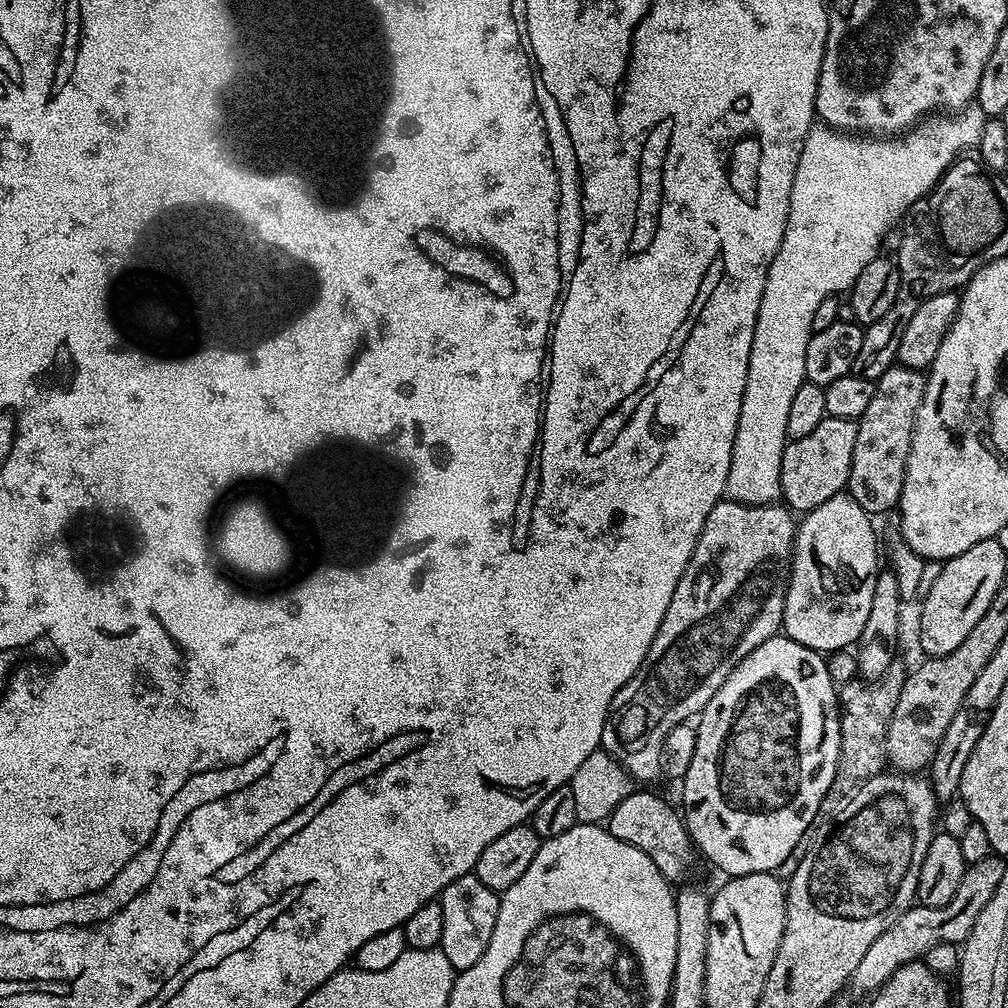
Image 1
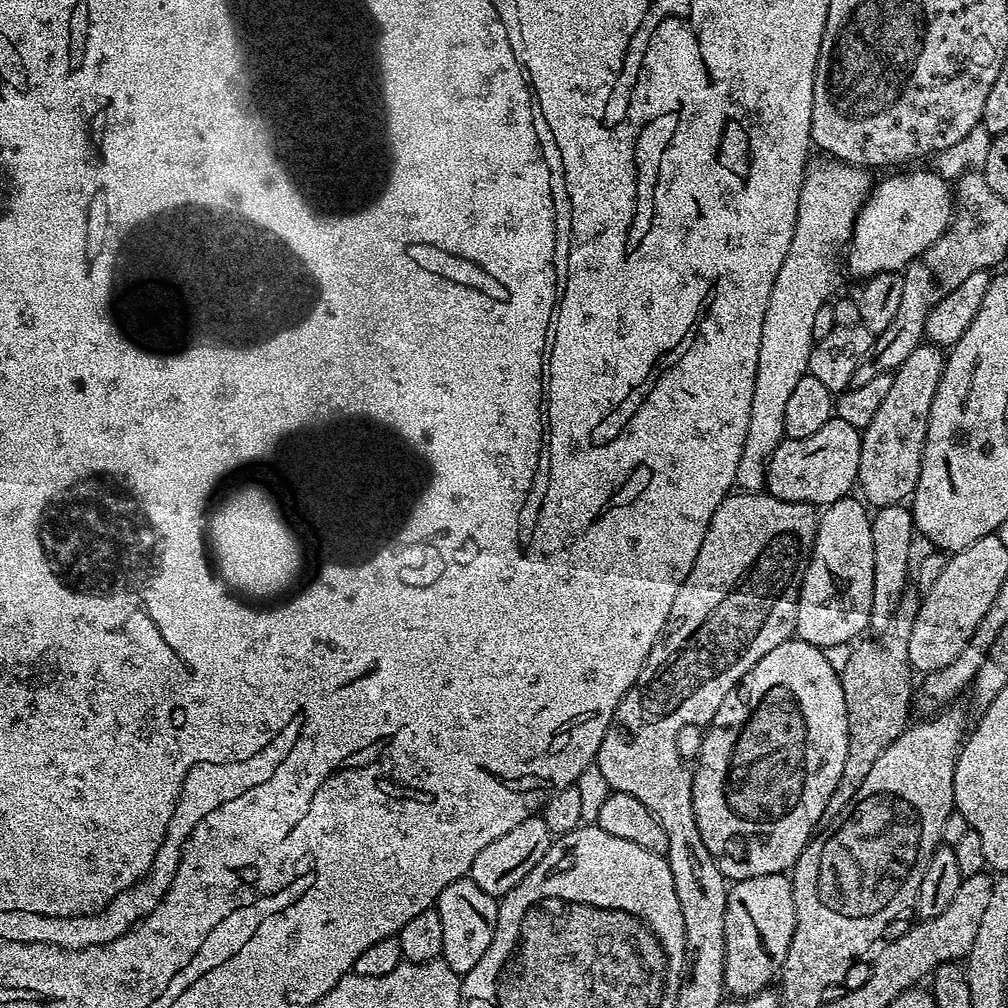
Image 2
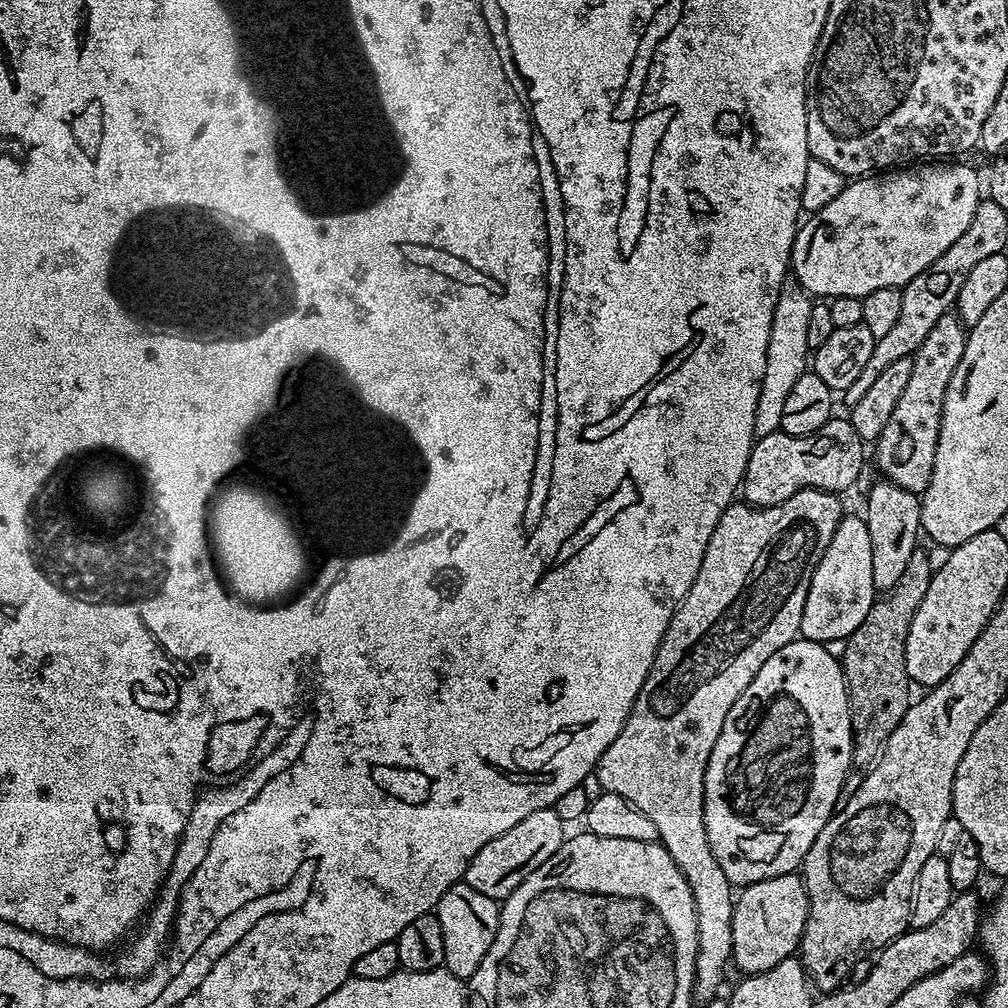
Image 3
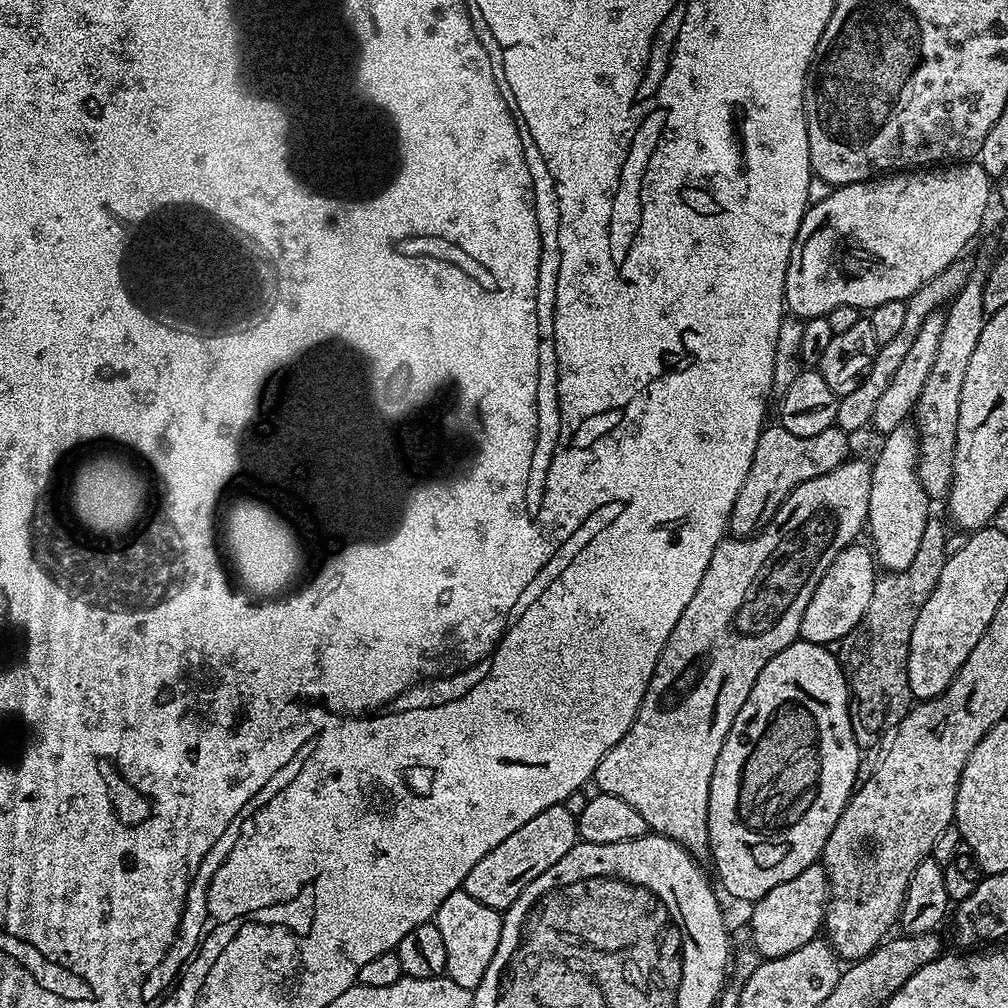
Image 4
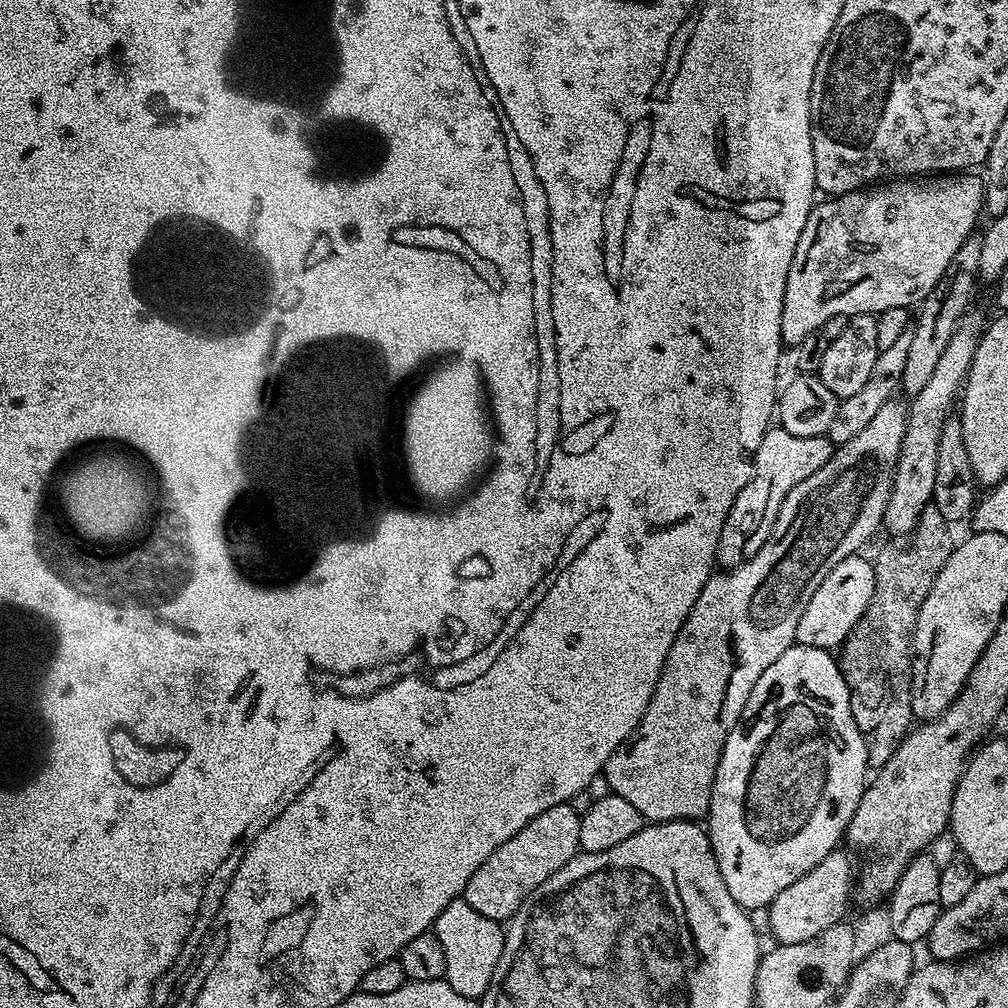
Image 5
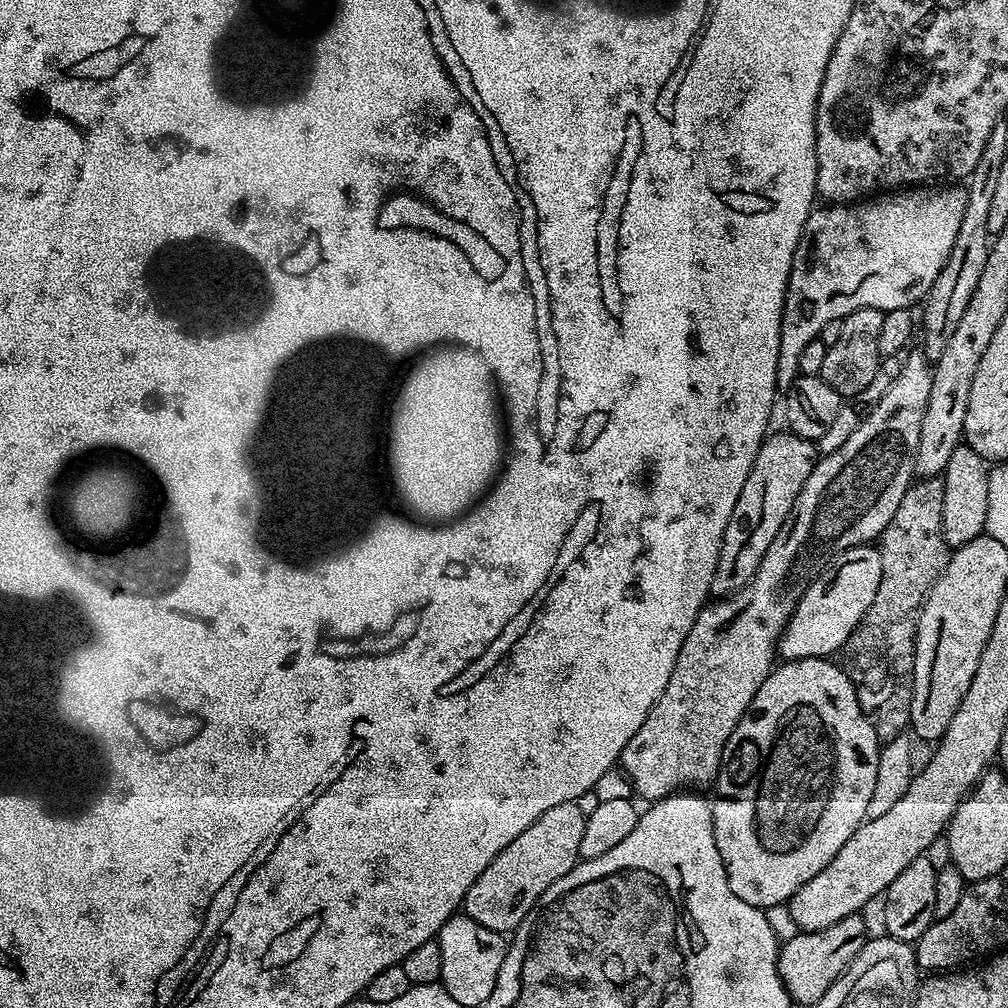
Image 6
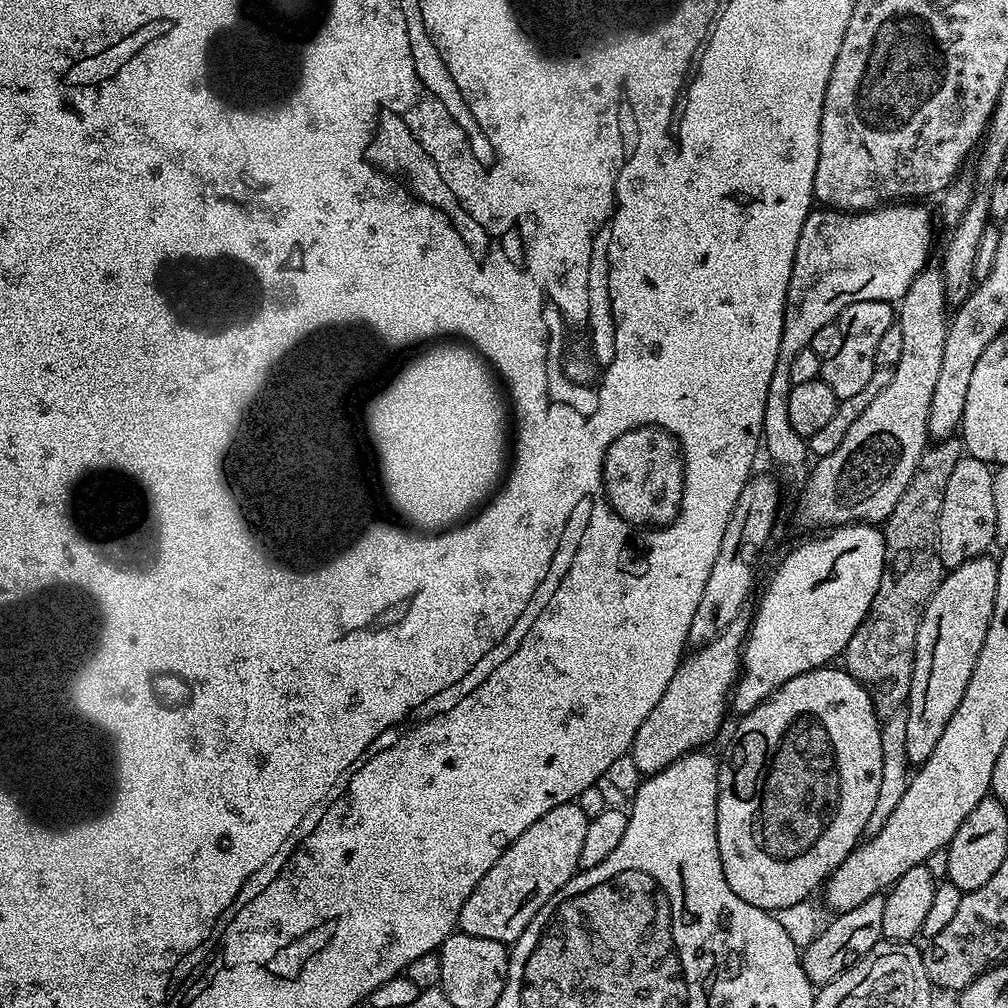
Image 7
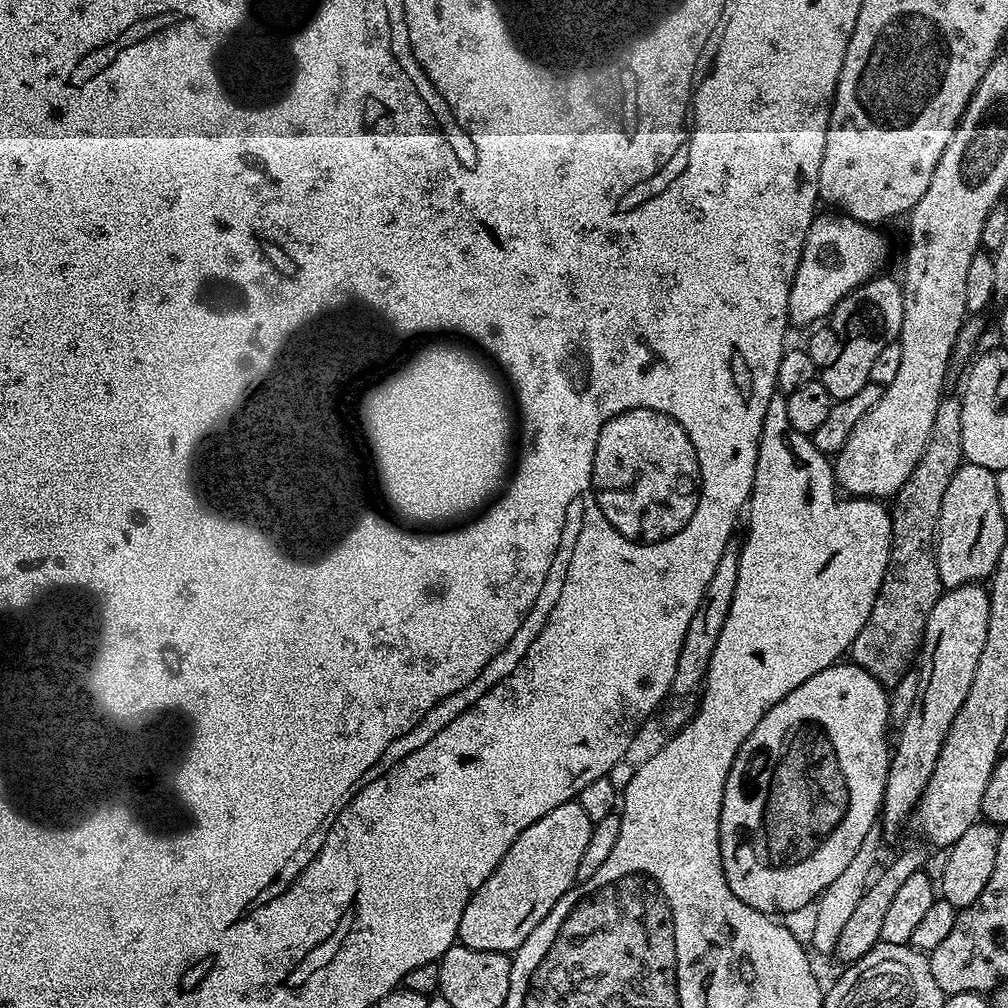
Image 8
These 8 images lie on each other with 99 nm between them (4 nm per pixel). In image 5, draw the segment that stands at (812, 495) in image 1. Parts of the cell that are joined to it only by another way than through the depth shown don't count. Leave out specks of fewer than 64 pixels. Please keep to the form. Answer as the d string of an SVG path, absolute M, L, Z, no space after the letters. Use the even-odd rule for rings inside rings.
M769 427L762 438L762 446L758 446L752 457L750 482L742 486L742 494L734 498L734 506L730 506L730 514L726 514L716 551L716 564L721 569L742 566L742 562L762 550L766 538L770 538L778 510L782 510L782 502L786 502L786 494L790 494L798 482L806 482L814 470L822 470L822 466L830 462L833 451L834 445L827 435L795 436L782 427Z

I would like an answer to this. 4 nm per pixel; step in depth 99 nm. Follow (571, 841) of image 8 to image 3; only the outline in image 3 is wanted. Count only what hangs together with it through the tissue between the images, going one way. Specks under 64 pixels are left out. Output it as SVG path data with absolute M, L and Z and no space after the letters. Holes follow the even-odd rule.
M555 807L534 810L534 814L522 818L518 826L506 830L506 834L498 834L498 838L486 842L486 846L474 854L470 866L466 866L463 883L474 886L474 890L478 890L478 894L486 894L486 898L494 898L498 902L507 900L511 892L518 890L518 886L522 886L522 882L526 882L526 878L530 878L546 858L550 858L550 854L564 845L564 828L565 821L558 818Z

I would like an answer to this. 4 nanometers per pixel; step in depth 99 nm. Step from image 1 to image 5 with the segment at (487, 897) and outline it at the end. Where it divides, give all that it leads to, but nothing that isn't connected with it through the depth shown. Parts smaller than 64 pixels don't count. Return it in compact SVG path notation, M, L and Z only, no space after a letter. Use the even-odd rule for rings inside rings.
M457 898L450 902L450 906L446 906L446 910L442 910L442 914L438 914L434 931L446 953L444 979L454 986L454 990L458 990L458 994L479 1001L490 986L490 978L494 978L498 958L502 958L505 929L501 921L486 918L486 914L478 914L474 906Z

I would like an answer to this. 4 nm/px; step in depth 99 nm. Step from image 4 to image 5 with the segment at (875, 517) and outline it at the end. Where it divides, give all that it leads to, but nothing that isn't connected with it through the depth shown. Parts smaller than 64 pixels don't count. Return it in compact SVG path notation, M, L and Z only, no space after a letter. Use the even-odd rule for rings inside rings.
M976 306L969 307L968 311L962 314L954 335L942 353L942 359L934 369L934 375L927 380L926 386L922 386L922 390L918 390L916 396L911 397L907 405L906 434L902 438L902 450L896 463L896 473L890 498L886 502L883 523L885 529L889 528L894 535L900 536L896 538L907 537L913 532L922 510L933 503L932 495L938 470L938 446L944 423L950 419L951 412L948 411L957 407L958 397L961 395L964 381L968 379L968 371L978 350L978 342L984 336L984 330L989 323L989 317L984 317Z

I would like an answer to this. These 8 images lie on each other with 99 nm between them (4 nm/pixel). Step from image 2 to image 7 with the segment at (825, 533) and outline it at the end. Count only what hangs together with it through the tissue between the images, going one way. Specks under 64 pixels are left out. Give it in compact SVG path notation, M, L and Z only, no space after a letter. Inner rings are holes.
M853 522L817 536L820 536L817 540L808 540L781 558L760 596L756 617L751 617L748 638L744 642L742 675L730 697L731 707L737 708L737 713L743 714L758 707L767 696L790 682L790 678L831 665L835 661L832 659L843 653L874 602L884 569L883 531L867 522Z

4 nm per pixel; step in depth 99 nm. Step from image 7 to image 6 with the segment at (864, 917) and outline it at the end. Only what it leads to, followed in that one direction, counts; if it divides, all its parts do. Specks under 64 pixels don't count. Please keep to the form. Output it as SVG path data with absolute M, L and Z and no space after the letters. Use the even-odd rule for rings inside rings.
M860 914L847 916L842 918L842 922L834 922L834 926L826 926L826 930L799 931L794 938L781 943L778 974L784 989L797 1005L810 1006L818 1002L818 998L822 998L822 994L826 994L833 982L849 968L862 946L868 943L868 924L862 917Z

